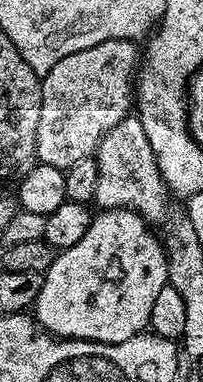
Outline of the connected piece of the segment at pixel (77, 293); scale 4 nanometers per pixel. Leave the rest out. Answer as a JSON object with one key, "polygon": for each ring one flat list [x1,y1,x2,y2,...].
{"polygon":[[103,209,95,212,90,218,88,231,84,231,84,239,80,239,80,243,75,243,72,247,61,250,55,256,52,267,48,267,48,271,43,276,40,295,32,306,32,313,36,318,37,324,45,332,55,337,71,341,95,341,105,345,124,343,124,339,132,339,137,333,143,332,149,326,150,316,152,315,152,302,156,300,156,294,168,284,168,258,166,250,161,240,155,234,153,237,150,233,153,233,151,226,146,224,145,219,140,214,134,213,130,209]]}

